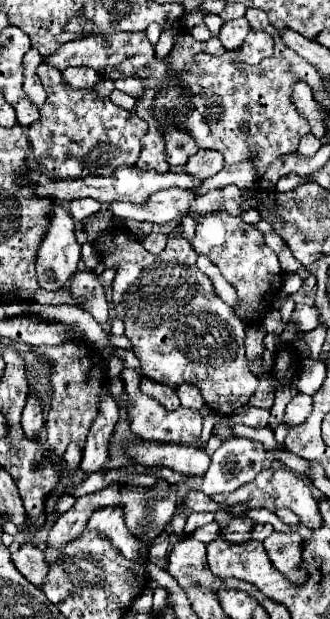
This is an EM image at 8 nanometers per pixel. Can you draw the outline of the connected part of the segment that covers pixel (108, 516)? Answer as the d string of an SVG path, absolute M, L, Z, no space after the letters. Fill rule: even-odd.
M103 507L88 521L88 529L96 529L100 533L106 533L114 547L118 547L126 559L132 559L136 563L146 563L146 559L140 559L140 543L136 537L130 535L121 507Z

